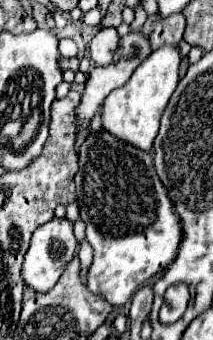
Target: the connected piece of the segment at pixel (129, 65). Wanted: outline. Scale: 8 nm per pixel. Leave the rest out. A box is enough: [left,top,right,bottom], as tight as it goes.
[76,31,152,129]

